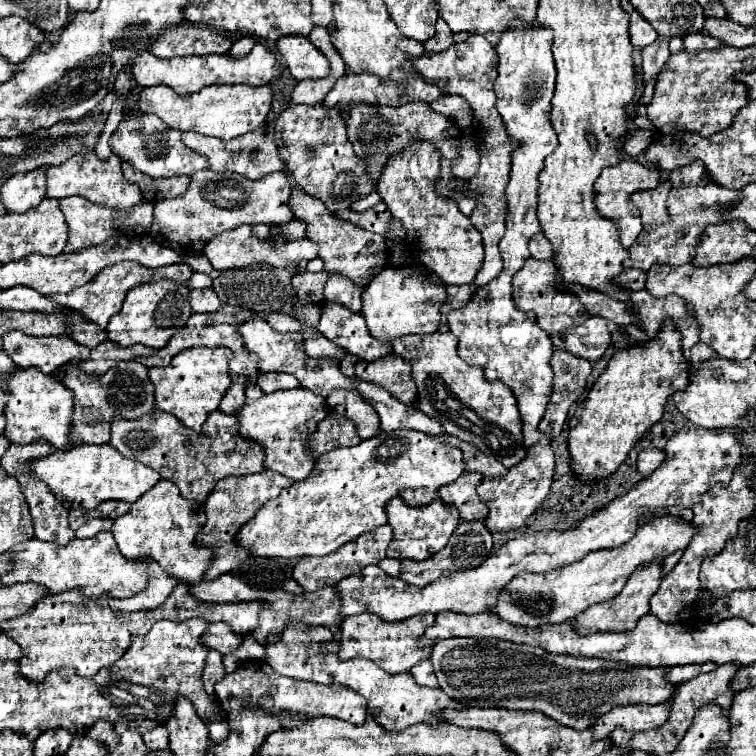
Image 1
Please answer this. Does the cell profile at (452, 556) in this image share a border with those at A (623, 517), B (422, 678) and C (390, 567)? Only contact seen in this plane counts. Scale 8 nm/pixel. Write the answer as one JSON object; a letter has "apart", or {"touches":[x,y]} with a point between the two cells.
{"A":{"touches":[443,576]},"B":"apart","C":{"touches":[399,569]}}

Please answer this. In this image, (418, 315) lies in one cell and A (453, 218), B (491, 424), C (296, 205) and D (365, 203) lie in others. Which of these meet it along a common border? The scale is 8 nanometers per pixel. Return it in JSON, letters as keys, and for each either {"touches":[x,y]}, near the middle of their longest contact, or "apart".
{"A":{"touches":[435,274]},"B":{"touches":[412,335]},"C":{"touches":[374,276]},"D":"apart"}

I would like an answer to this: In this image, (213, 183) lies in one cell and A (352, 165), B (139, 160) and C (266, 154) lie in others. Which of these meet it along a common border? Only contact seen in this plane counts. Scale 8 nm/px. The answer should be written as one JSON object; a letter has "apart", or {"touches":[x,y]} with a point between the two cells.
{"A":{"touches":[289,176]},"B":{"touches":[198,170]},"C":{"touches":[243,175]}}

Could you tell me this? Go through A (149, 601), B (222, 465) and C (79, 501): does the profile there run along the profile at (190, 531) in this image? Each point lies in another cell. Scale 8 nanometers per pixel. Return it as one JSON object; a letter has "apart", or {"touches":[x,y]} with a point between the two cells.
{"A":{"touches":[160,566]},"B":{"touches":[179,491]},"C":{"touches":[146,490]}}

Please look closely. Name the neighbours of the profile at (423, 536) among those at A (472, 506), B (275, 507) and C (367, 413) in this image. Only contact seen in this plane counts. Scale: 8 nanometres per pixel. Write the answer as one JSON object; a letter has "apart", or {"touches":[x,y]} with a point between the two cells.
{"A":{"touches":[450,507]},"B":{"touches":[405,504]},"C":"apart"}

